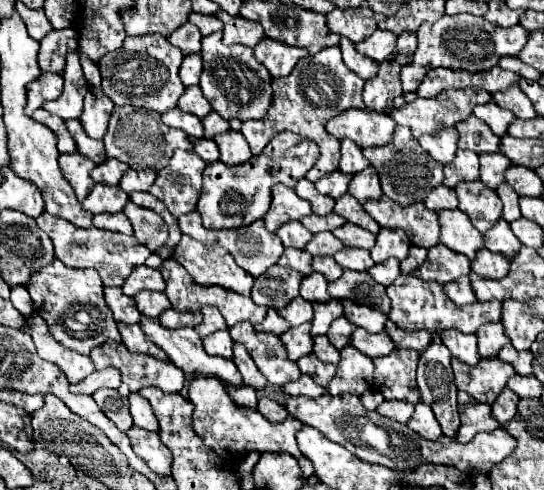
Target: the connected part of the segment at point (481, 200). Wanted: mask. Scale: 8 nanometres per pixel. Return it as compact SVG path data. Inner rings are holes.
M481 180L461 182L455 186L459 198L459 210L465 212L471 224L483 234L501 218L501 200L497 198L495 190L487 188Z

